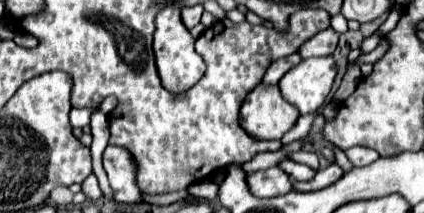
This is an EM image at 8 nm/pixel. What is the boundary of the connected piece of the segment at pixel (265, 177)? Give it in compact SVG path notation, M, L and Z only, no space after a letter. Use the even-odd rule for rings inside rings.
M269 167L265 171L249 173L247 187L255 197L275 197L291 191L291 179L279 167Z

